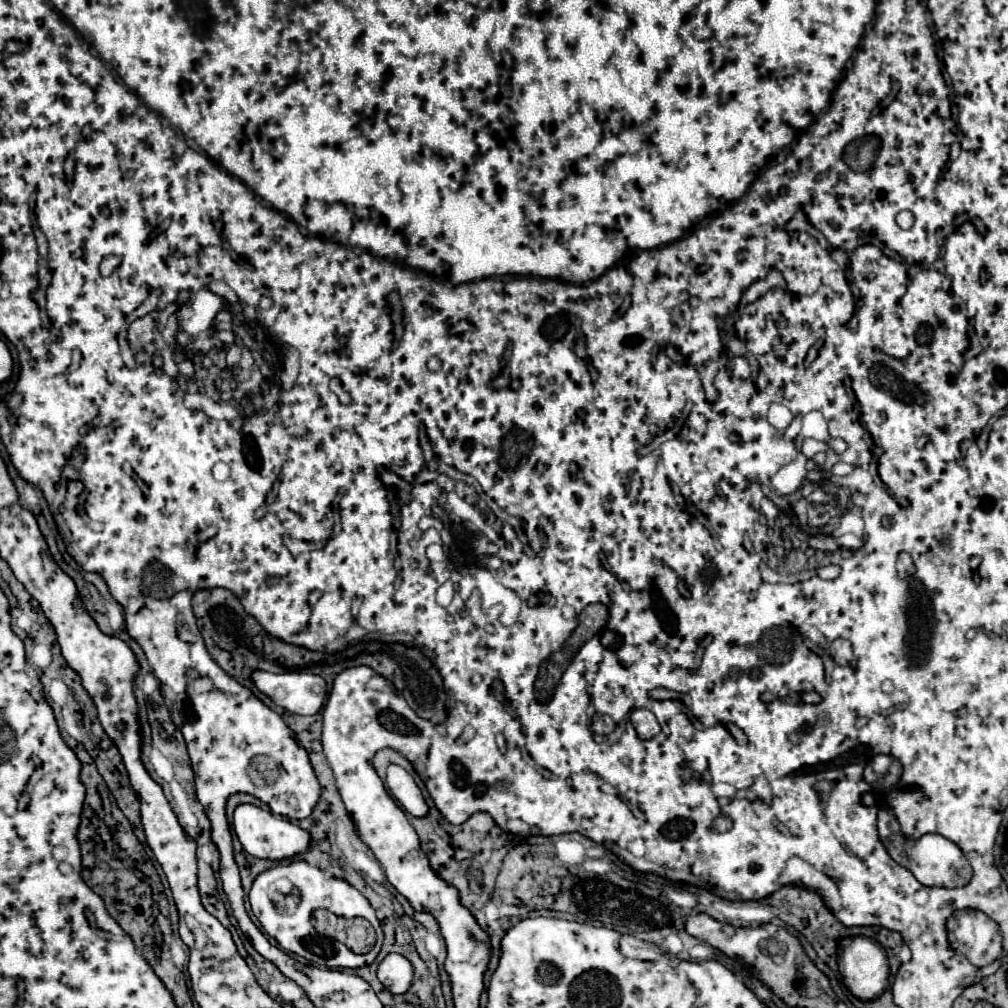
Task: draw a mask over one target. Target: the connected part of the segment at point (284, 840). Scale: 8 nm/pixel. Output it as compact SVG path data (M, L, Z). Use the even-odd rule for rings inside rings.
M252 804L236 806L232 826L234 826L234 832L240 840L240 844L244 846L244 850L256 858L282 860L288 856L296 856L296 854L304 852L308 848L308 842L310 842L310 834L306 830L302 830L300 826L292 824L286 818L276 818L270 812L258 808L258 806L252 806Z

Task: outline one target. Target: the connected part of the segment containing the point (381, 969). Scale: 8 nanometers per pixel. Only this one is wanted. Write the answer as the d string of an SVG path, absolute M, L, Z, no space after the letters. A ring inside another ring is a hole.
M388 954L380 962L376 974L392 994L404 994L412 984L412 964L400 954Z

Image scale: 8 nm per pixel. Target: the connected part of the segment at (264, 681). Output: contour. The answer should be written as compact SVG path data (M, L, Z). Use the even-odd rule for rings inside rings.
M254 670L250 678L260 692L292 714L316 714L328 692L324 678L310 672L272 674L266 670Z

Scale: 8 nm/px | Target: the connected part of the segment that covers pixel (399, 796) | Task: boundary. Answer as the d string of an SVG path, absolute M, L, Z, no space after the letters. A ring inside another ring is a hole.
M396 764L388 766L386 786L392 792L392 796L404 806L406 812L410 812L412 816L426 816L428 806L422 798L422 792L416 786L414 778L404 768L400 768Z

